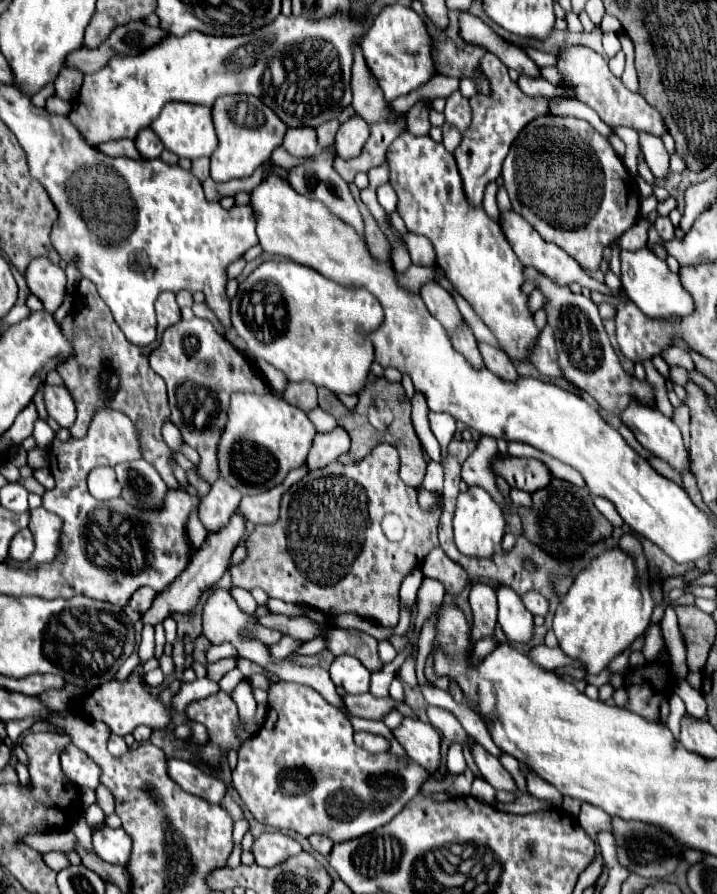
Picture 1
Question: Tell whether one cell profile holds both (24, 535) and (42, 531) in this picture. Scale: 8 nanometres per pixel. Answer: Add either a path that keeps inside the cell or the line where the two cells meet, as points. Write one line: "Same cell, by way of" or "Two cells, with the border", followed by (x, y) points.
Two cells, with the border (8, 559), (24, 563), (28, 562), (32, 557), (35, 550), (35, 541), (28, 527)

